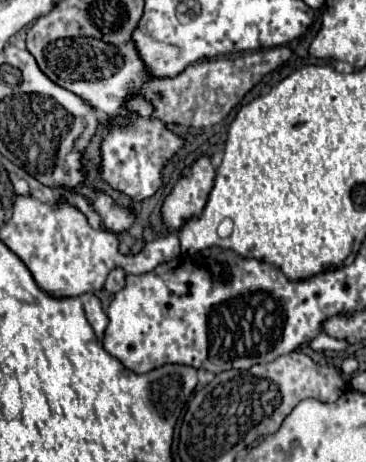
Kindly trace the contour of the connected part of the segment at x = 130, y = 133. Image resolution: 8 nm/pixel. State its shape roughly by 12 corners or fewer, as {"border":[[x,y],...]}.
{"border":[[141,97],[139,117],[111,129],[101,177],[143,201],[161,187],[161,171],[185,143]]}

